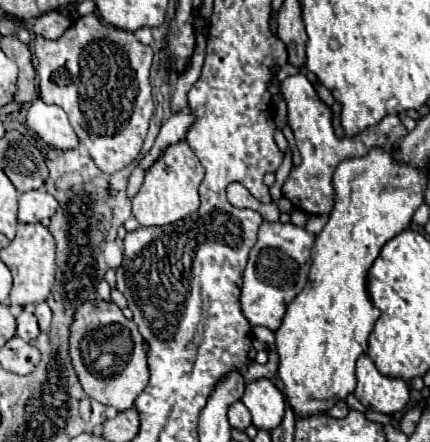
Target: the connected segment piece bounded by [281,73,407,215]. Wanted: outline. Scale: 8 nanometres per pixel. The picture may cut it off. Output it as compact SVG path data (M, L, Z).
M303 73L287 77L281 83L281 93L283 93L283 99L289 107L287 119L293 129L297 149L301 153L301 165L291 169L289 179L283 185L283 197L289 199L295 209L305 211L307 215L329 215L331 213L333 201L335 201L331 179L333 179L333 173L341 161L351 159L351 157L363 157L373 145L391 147L407 135L407 129L403 127L399 117L387 115L387 117L383 117L383 121L379 121L379 125L367 127L353 137L339 139L333 129L331 107L319 99L317 91L313 89L313 85L307 81L307 77Z

